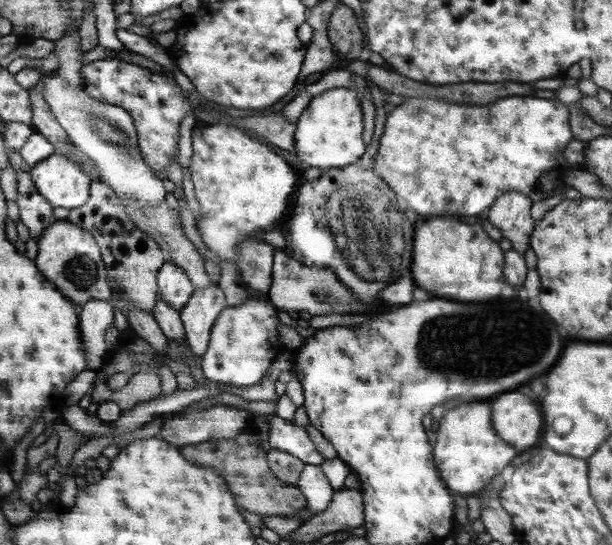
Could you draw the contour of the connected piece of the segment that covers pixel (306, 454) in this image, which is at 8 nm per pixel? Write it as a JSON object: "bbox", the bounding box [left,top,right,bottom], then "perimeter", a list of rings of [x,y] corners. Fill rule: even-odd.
{"bbox":[269,415,326,466],"perimeter":[[[269,415],[269,445],[271,450],[285,451],[297,457],[306,465],[321,466],[326,459],[317,451],[305,428],[287,422],[275,415]]]}

